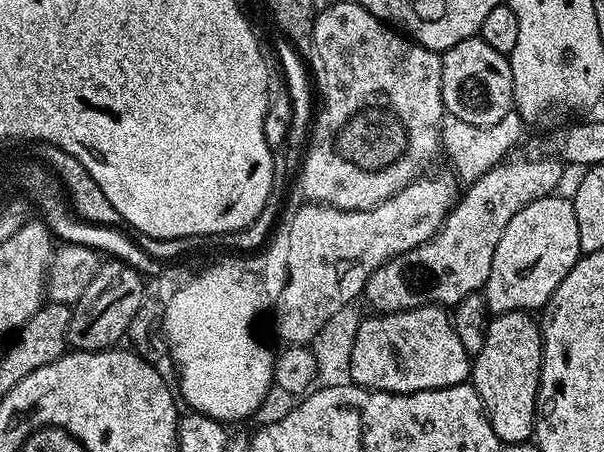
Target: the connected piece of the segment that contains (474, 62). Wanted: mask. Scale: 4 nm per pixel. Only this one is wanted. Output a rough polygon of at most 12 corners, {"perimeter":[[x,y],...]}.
{"perimeter":[[480,35],[441,53],[448,116],[475,127],[513,109],[506,54]]}

